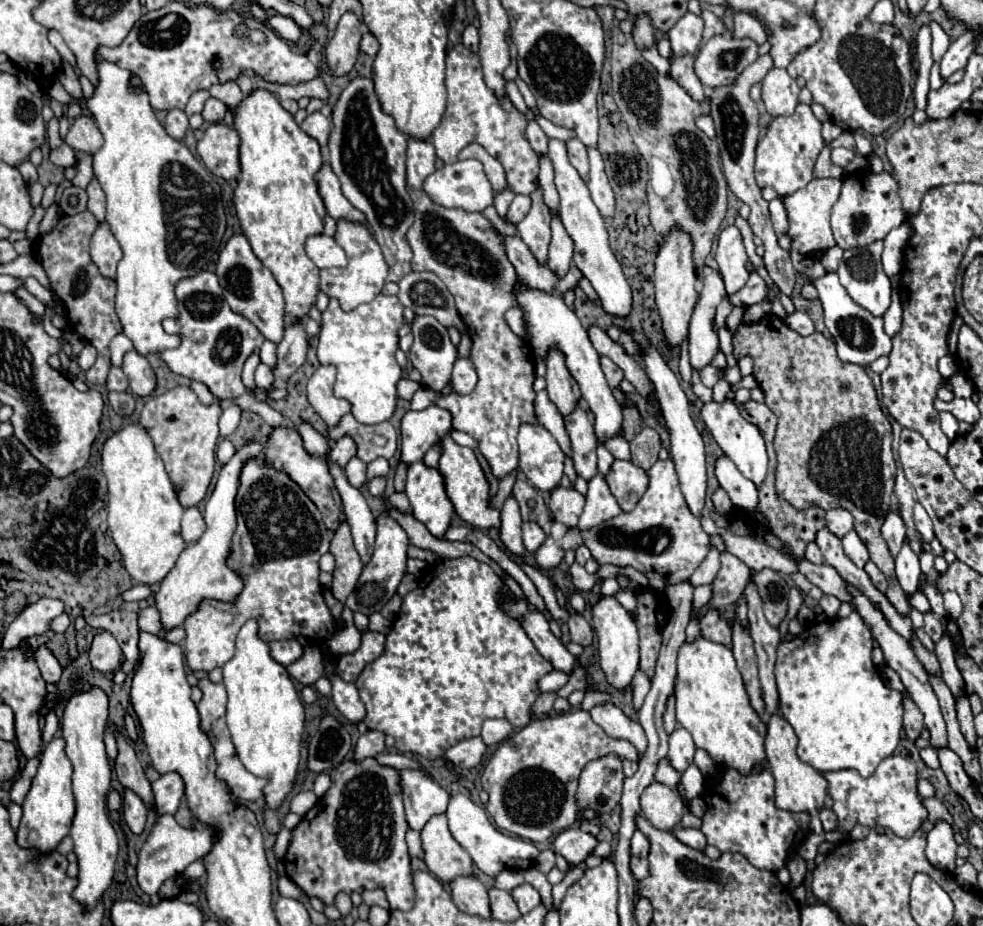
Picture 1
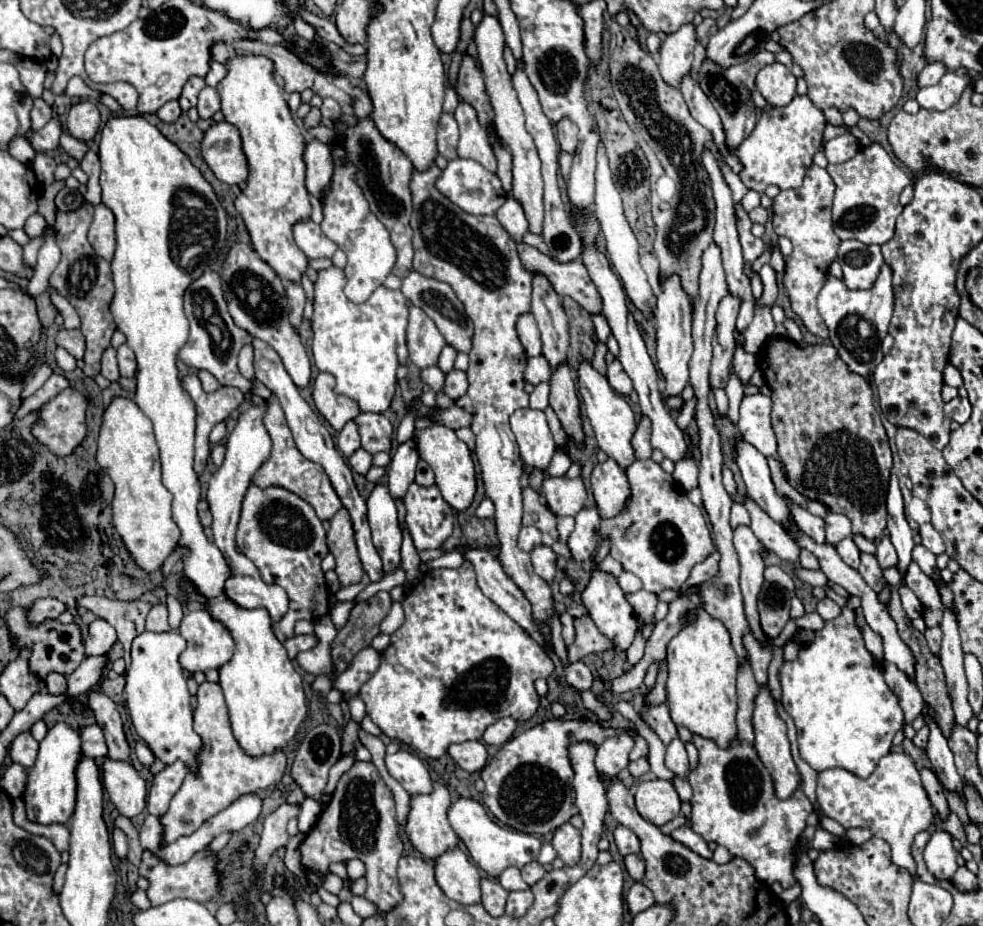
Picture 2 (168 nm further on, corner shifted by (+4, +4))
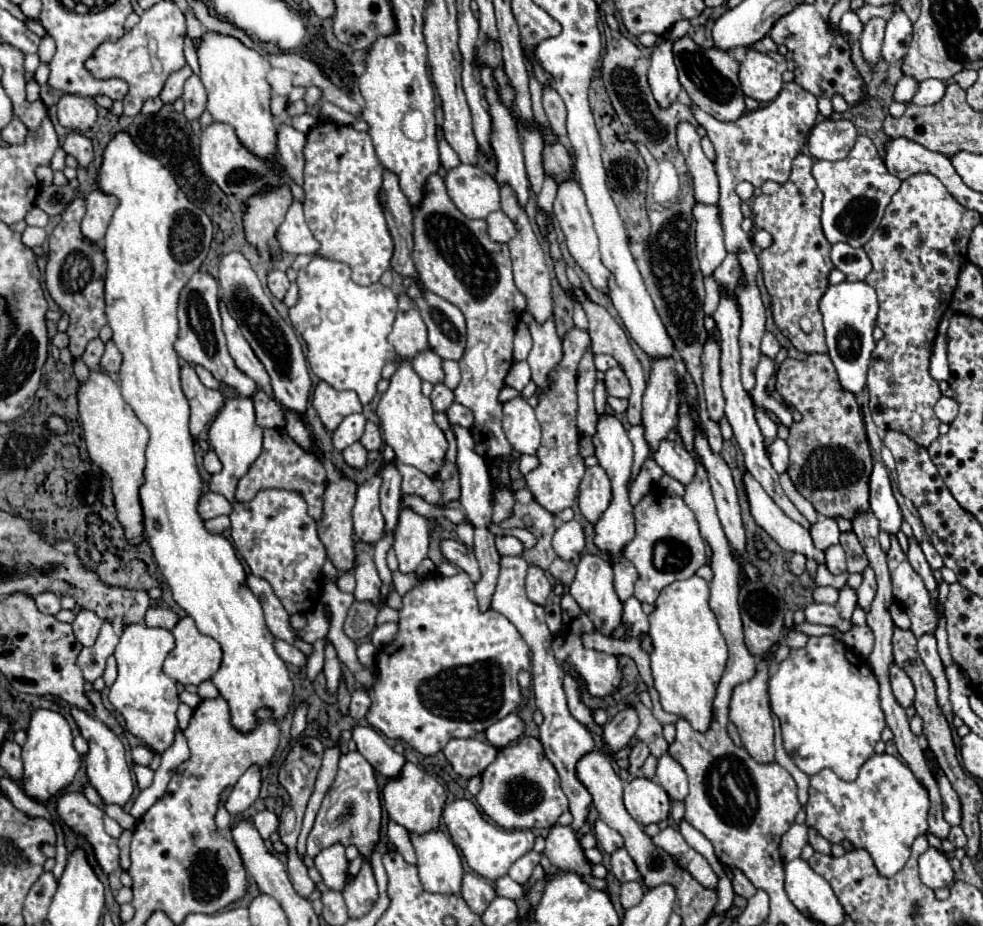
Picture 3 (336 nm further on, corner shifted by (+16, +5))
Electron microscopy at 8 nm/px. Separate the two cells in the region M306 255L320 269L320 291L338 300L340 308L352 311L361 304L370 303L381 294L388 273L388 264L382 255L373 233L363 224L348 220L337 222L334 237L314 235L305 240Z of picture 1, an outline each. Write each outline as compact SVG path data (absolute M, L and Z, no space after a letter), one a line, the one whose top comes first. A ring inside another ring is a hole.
M341 220L337 222L337 230L333 238L344 249L347 264L344 268L320 270L320 291L329 298L338 300L340 308L348 312L361 304L370 303L381 294L389 268L379 244L374 240L373 233L363 224Z
M314 235L305 240L306 255L320 270L344 268L347 257L344 249L328 235Z

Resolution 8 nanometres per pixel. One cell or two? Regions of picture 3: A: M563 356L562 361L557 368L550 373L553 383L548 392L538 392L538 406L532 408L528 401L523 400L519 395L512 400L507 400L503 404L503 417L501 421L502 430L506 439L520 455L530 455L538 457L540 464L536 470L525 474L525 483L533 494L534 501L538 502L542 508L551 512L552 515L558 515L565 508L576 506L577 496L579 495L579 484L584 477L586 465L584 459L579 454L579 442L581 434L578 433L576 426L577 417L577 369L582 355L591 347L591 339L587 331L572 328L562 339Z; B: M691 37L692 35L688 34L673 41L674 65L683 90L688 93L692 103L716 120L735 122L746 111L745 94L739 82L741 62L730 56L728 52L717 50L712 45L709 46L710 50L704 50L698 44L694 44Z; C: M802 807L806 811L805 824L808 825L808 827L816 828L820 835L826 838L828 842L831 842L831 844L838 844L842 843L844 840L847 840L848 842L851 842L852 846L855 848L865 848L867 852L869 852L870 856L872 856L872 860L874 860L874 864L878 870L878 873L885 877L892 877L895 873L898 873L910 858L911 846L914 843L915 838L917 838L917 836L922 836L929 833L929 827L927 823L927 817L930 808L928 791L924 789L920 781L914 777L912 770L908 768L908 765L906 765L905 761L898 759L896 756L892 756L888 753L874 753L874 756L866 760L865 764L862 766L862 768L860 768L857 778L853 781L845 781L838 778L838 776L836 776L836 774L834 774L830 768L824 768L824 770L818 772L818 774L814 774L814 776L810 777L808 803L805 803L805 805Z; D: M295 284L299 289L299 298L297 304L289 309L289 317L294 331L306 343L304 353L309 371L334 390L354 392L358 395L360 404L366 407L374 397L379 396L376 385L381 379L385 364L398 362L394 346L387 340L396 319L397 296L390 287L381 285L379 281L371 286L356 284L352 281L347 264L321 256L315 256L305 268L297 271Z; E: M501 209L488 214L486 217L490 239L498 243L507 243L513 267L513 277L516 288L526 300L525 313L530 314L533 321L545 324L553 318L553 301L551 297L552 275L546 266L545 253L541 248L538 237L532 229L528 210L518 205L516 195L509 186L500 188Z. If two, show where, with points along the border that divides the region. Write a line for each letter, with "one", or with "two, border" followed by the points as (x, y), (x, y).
A: two, border (535, 408), (535, 417), (540, 427), (540, 443), (536, 454)
B: one
C: one
D: one
E: two, border (501, 208), (516, 230), (515, 234), (506, 242)

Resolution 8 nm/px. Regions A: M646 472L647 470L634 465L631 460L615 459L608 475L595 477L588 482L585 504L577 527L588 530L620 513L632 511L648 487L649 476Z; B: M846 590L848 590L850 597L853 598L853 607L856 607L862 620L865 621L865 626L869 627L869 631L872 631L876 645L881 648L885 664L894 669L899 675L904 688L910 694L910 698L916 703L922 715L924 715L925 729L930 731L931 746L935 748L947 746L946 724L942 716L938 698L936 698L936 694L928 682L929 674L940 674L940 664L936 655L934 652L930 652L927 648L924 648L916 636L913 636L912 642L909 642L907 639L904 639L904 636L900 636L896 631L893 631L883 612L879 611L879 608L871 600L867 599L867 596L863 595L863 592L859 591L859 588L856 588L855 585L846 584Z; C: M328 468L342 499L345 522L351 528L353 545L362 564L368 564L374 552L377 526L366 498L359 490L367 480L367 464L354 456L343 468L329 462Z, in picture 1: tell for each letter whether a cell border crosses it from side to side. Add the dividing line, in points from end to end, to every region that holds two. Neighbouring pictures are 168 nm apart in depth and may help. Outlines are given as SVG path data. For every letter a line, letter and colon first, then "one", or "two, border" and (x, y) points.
A: two, border (604, 477), (609, 491), (623, 511)
B: two, border (911, 642), (910, 646), (915, 656), (929, 673)
C: two, border (343, 468), (347, 480), (358, 489)

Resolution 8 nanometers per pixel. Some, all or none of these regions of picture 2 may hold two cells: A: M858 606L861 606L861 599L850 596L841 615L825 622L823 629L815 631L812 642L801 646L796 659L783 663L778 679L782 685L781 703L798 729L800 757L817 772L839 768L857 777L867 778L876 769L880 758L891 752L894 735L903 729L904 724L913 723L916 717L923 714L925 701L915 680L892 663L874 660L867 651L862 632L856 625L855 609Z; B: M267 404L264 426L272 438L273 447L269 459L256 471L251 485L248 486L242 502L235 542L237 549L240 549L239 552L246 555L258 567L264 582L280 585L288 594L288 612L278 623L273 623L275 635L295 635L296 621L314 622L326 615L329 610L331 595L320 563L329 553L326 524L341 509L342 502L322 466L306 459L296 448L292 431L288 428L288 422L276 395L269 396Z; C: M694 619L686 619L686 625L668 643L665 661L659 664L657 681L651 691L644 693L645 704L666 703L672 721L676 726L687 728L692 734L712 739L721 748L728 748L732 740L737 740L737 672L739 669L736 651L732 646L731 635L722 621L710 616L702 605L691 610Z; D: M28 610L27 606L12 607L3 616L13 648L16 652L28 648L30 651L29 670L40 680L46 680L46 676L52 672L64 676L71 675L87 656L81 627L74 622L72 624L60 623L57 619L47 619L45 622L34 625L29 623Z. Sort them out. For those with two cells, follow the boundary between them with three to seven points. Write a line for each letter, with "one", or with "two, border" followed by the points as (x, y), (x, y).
A: two, border (882, 663), (880, 666), (883, 672), (883, 679), (897, 699), (905, 723)
B: two, border (251, 484), (253, 483), (261, 488), (270, 485), (286, 488), (303, 498), (326, 523)
C: two, border (665, 661), (665, 682), (666, 702)
D: one

